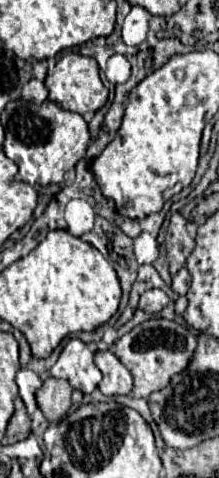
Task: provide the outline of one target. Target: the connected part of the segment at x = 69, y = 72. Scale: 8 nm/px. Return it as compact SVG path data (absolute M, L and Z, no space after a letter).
M68 52L56 62L56 68L45 79L45 86L40 80L32 78L22 88L22 98L30 100L34 104L42 104L48 98L48 100L52 100L54 104L58 104L64 110L72 110L72 112L84 114L84 112L100 110L106 104L108 90L104 88L100 76L98 76L98 64L96 64L94 58L80 56L79 53Z

